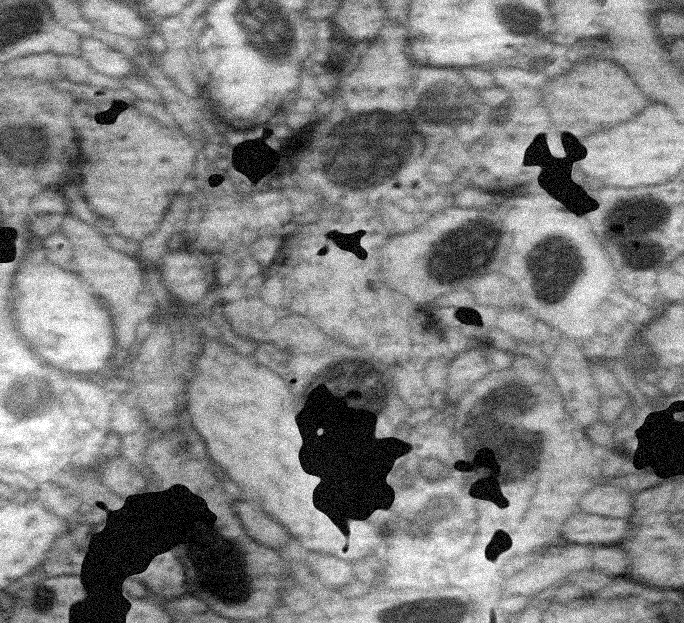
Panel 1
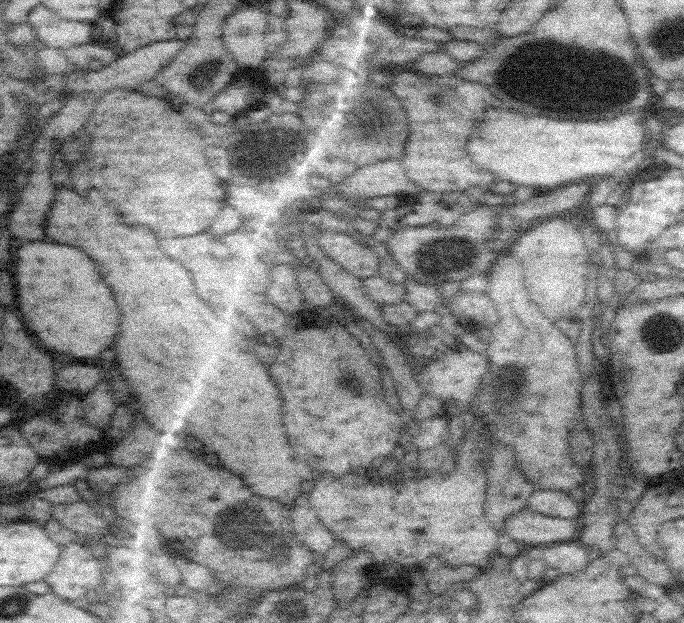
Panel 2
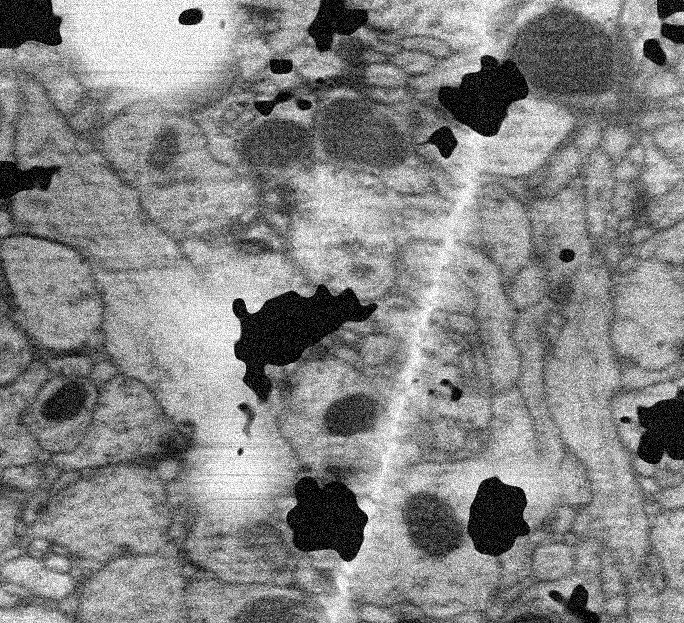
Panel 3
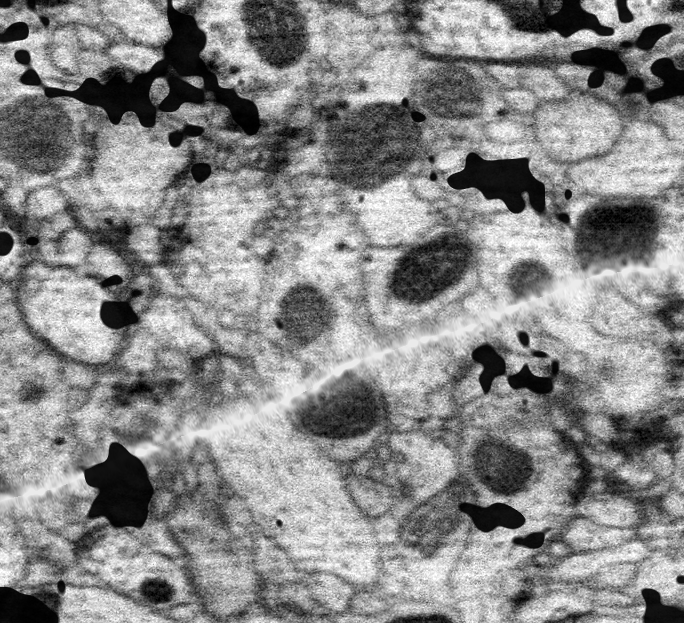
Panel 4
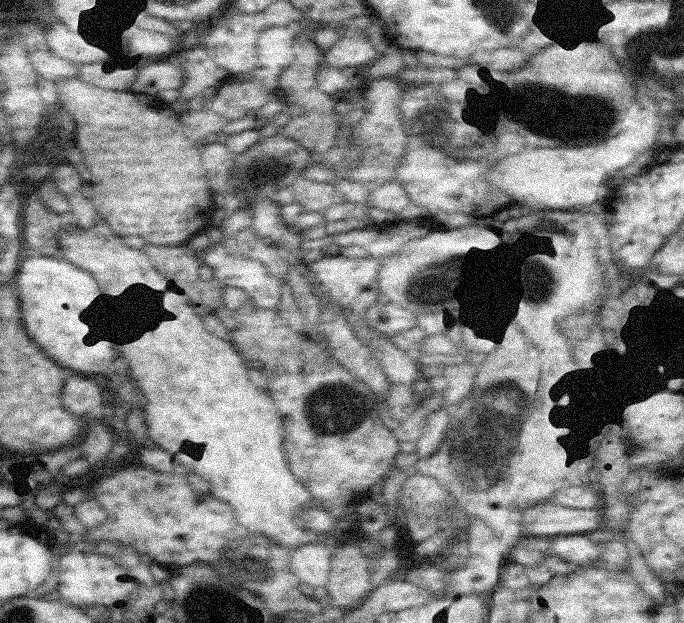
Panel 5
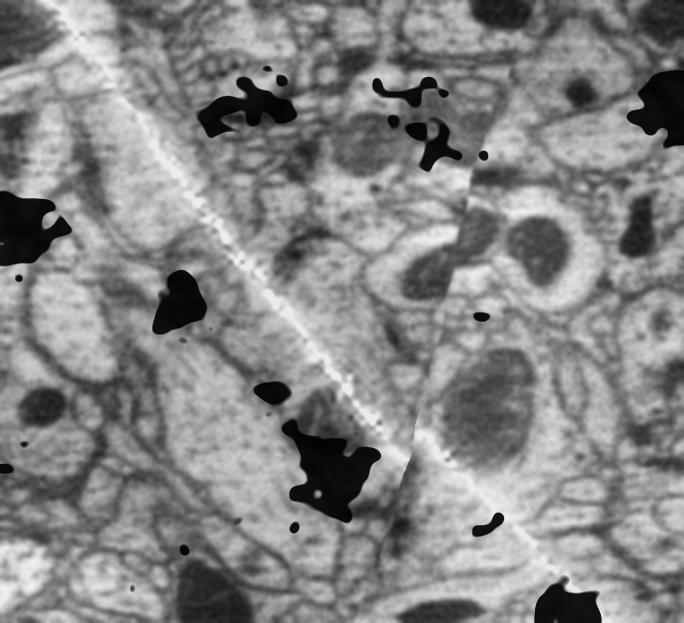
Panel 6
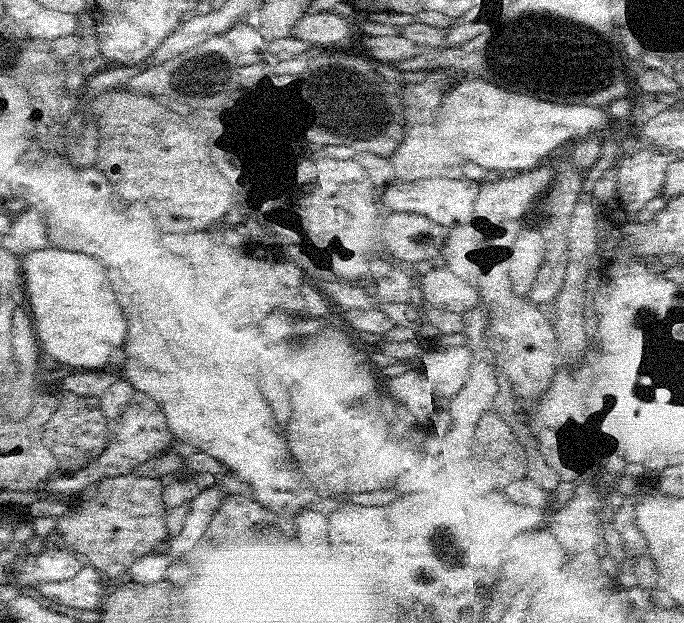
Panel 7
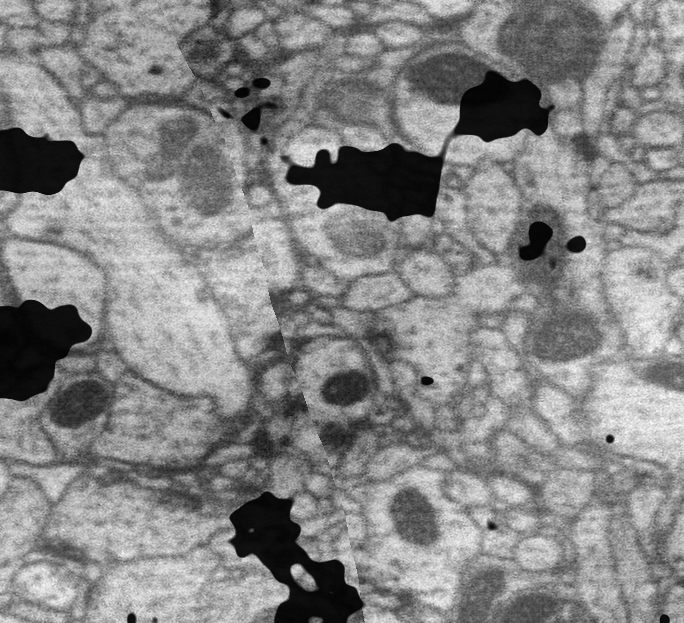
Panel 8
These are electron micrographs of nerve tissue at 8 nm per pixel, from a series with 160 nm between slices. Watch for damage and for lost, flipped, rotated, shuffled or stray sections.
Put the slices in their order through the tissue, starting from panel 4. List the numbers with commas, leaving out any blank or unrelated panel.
4, 1, 6, 5, 2, 7, 3, 8

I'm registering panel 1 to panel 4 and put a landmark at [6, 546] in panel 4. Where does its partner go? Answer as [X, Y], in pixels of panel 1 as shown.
[11, 538]

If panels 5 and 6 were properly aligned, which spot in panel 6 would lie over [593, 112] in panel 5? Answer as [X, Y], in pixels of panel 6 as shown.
[597, 73]

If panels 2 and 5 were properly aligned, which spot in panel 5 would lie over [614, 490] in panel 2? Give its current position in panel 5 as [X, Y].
[615, 481]

